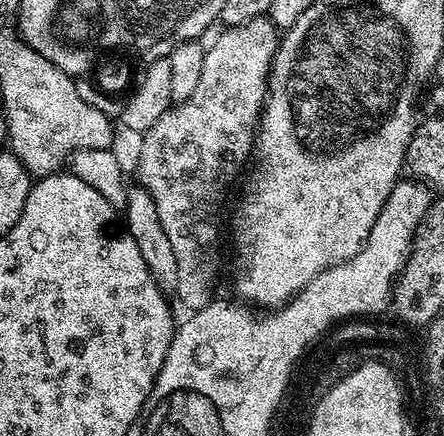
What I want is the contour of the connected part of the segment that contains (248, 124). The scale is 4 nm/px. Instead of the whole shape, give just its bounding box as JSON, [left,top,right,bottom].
[136,17,279,312]

